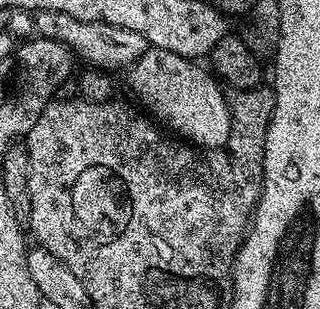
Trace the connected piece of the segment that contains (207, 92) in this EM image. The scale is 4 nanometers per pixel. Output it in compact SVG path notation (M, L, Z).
M149 47L128 70L129 85L134 95L150 109L152 120L164 126L170 134L190 146L221 151L228 146L233 133L233 118L229 115L226 94L221 94L222 86L197 65L200 64L178 53Z

